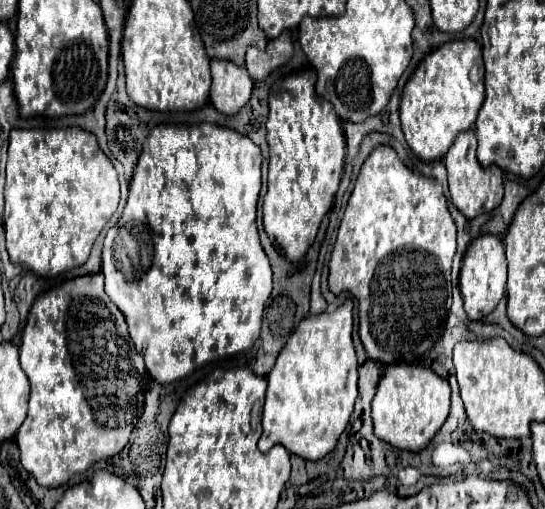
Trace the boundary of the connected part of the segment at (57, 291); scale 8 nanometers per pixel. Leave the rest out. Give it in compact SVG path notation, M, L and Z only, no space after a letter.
M83 275L43 291L27 317L21 337L21 369L29 377L29 413L17 431L23 467L41 487L59 487L73 475L85 473L93 463L123 451L135 423L143 413L147 369L135 351L121 311L103 291L103 275Z

